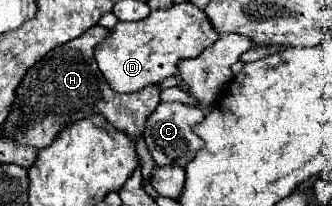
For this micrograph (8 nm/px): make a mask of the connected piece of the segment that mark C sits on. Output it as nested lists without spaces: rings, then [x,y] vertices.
[[[159,103],[157,109],[149,115],[149,119],[145,123],[145,133],[143,133],[145,145],[147,145],[155,165],[159,165],[159,167],[179,165],[179,167],[183,167],[185,163],[189,163],[193,159],[193,153],[197,153],[197,149],[201,149],[201,139],[195,137],[191,127],[201,123],[203,117],[205,117],[205,113],[193,105]]]

